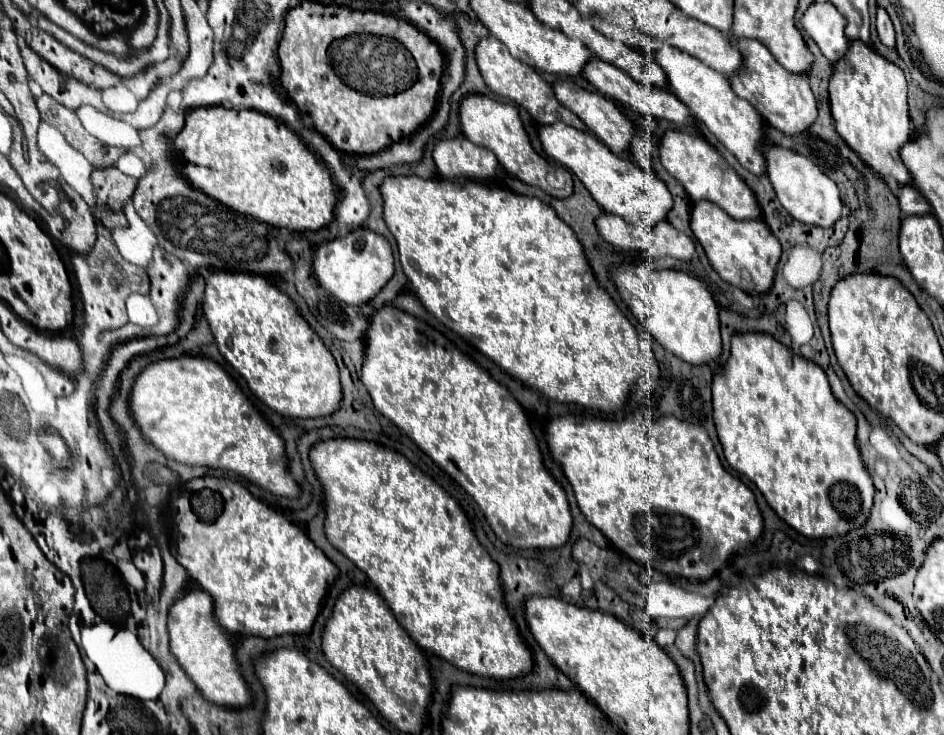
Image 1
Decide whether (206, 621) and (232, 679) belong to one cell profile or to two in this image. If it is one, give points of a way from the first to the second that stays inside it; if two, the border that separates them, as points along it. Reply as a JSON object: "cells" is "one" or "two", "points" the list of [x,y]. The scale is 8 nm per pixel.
{"cells":"one","points":[[213,664]]}

